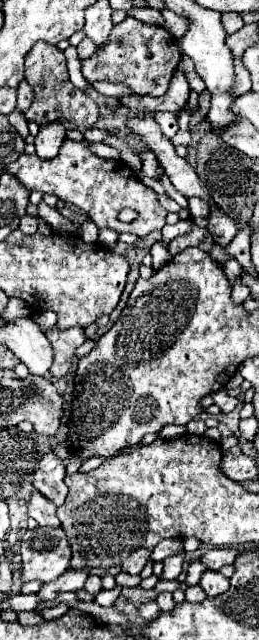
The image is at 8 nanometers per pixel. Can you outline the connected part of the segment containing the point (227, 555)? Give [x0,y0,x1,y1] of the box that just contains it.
[200,548,240,568]

